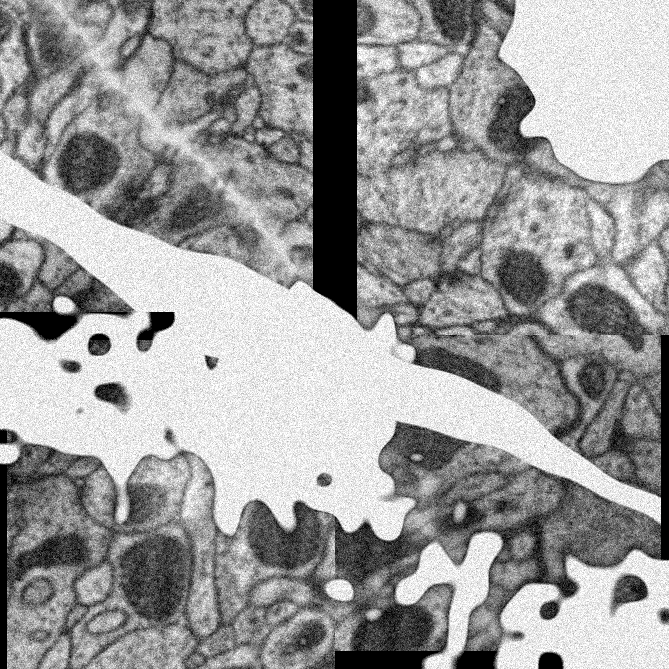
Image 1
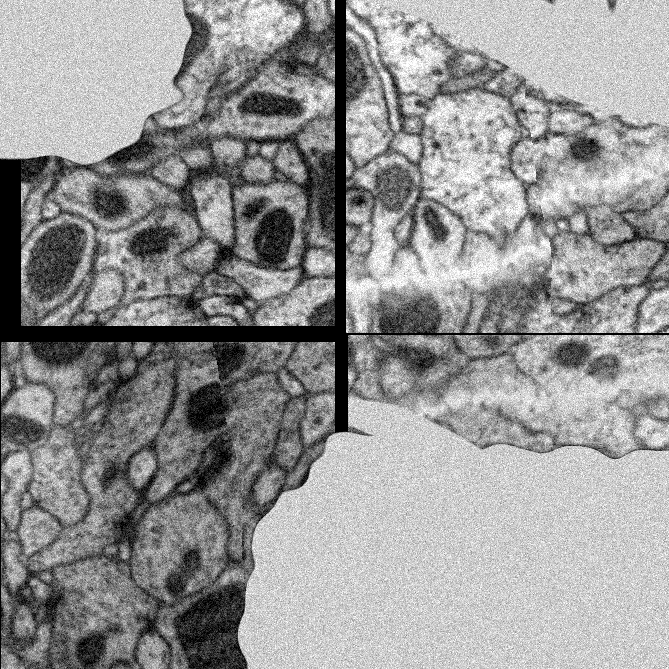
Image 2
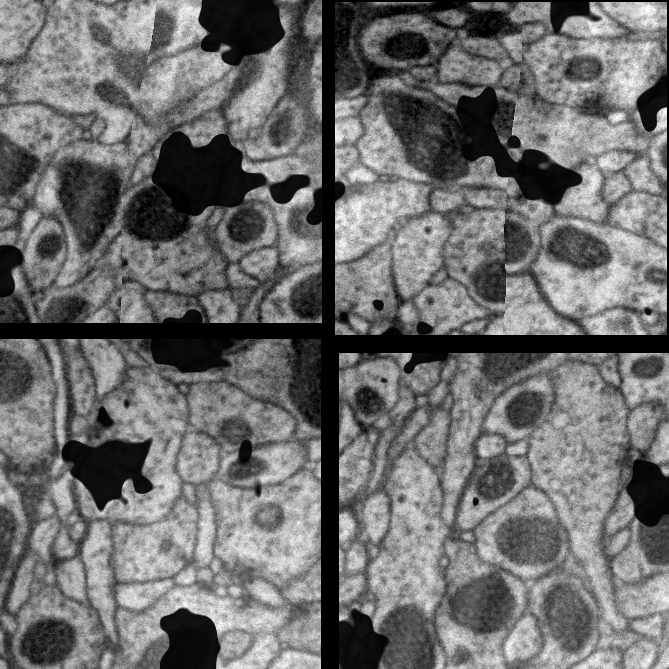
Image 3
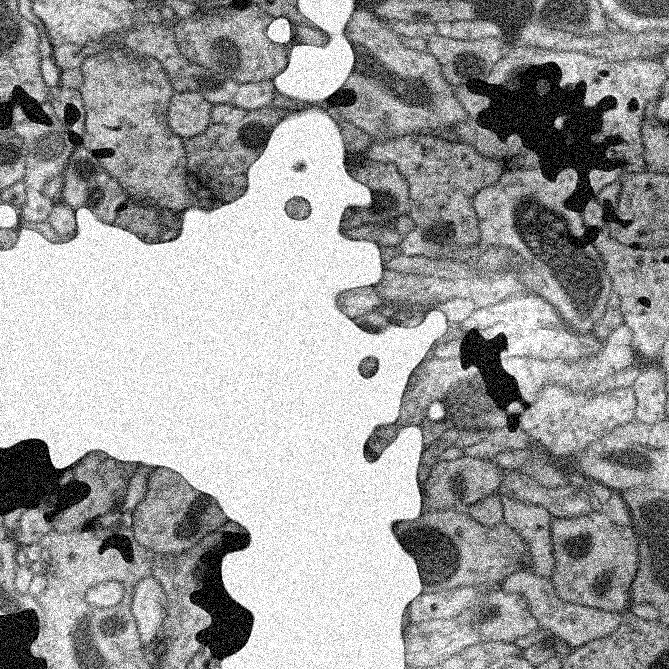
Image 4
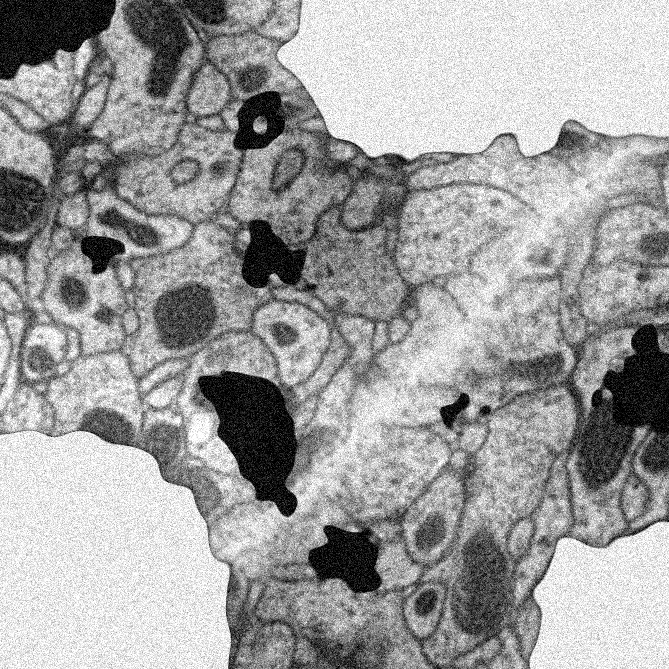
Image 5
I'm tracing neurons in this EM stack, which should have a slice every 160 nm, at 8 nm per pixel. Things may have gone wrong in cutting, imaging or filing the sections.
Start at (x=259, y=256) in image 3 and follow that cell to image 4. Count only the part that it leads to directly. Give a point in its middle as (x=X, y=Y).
(x=576, y=625)

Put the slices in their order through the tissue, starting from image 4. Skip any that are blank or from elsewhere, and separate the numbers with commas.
4, 2, 1, 3, 5

